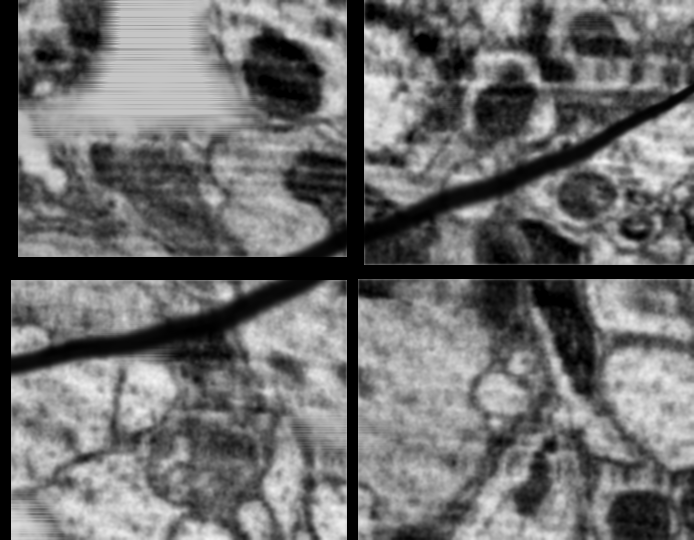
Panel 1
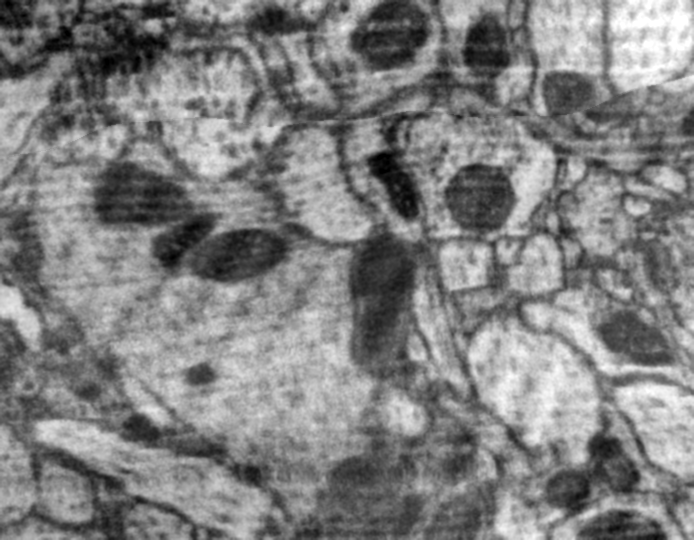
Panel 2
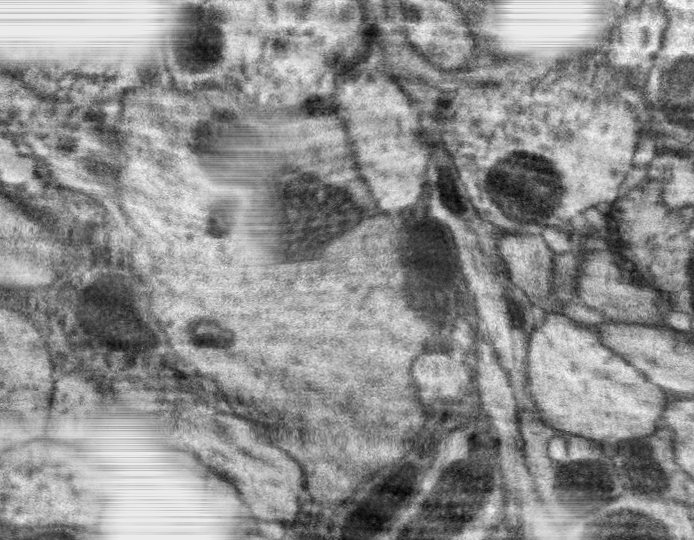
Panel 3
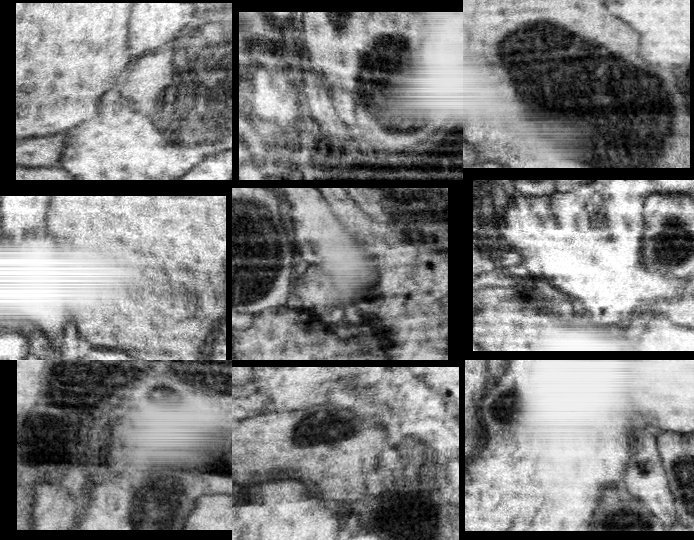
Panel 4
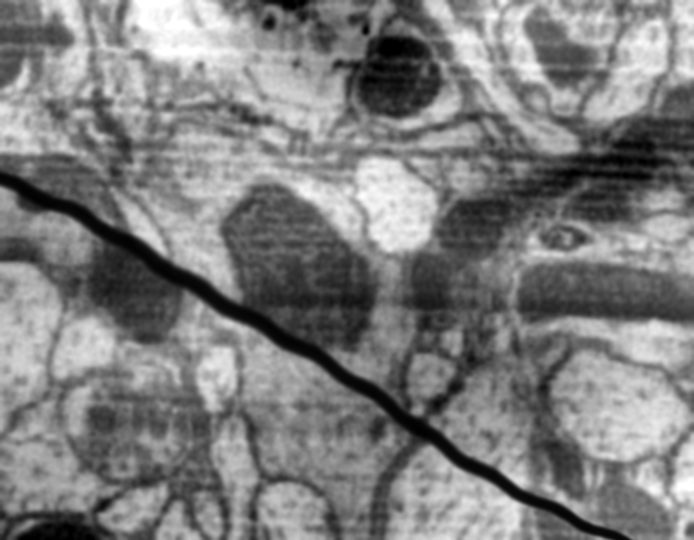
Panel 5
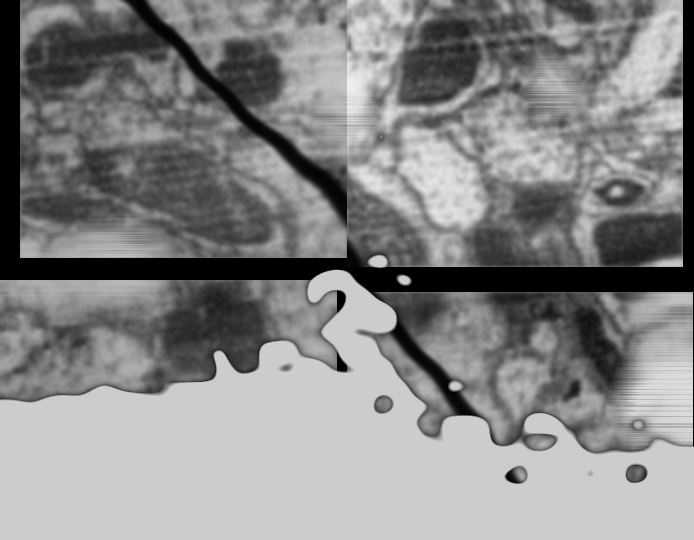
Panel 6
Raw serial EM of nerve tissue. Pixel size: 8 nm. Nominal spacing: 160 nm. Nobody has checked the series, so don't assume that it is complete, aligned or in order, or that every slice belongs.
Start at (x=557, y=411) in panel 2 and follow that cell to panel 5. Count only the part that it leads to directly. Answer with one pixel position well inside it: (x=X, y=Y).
(x=620, y=412)

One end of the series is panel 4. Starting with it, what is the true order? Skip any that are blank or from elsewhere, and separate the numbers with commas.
4, 5, 6, 1, 3, 2

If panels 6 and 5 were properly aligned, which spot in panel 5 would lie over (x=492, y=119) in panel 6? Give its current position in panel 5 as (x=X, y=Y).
(x=435, y=146)

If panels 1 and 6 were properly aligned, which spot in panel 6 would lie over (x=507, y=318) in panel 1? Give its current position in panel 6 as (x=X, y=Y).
(x=507, y=317)

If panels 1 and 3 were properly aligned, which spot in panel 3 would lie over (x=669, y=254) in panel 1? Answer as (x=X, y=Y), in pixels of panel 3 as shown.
(x=601, y=256)

